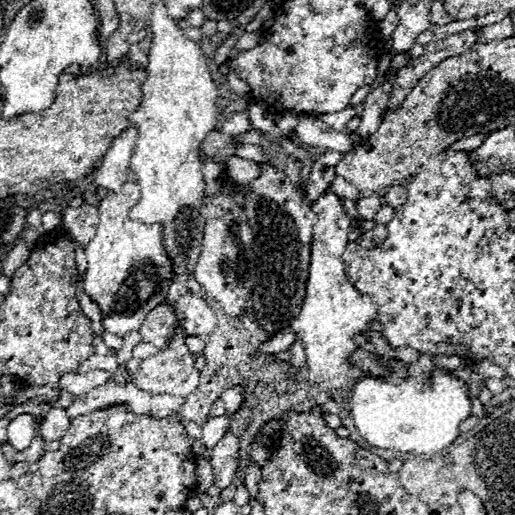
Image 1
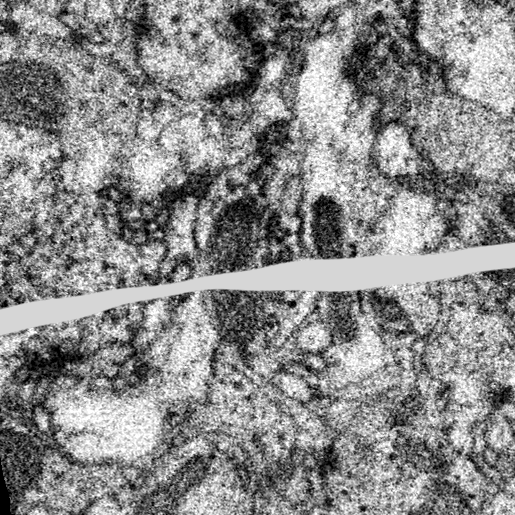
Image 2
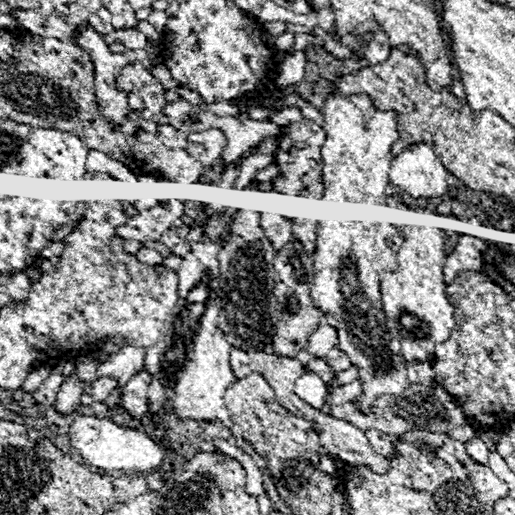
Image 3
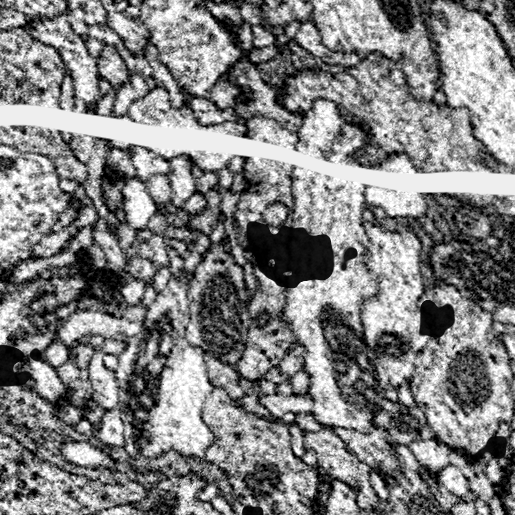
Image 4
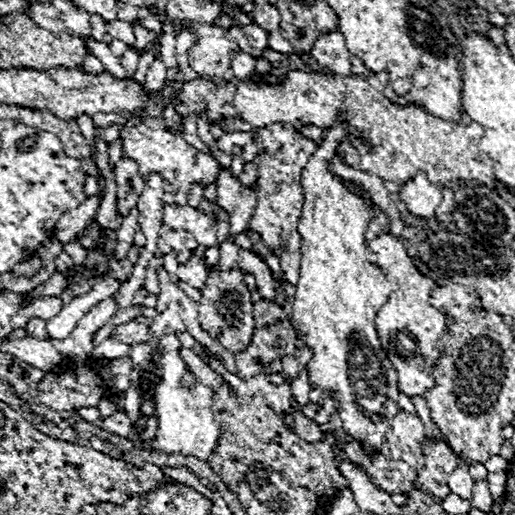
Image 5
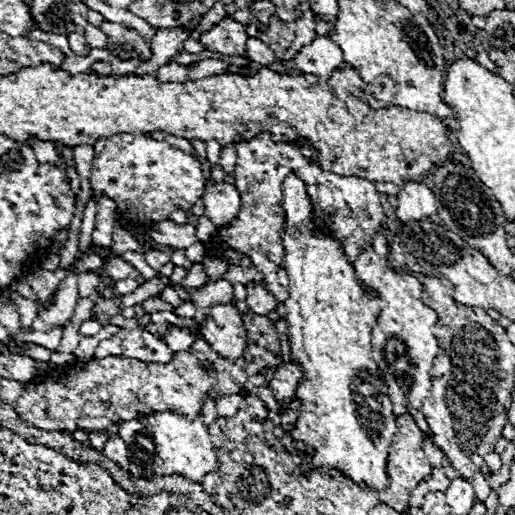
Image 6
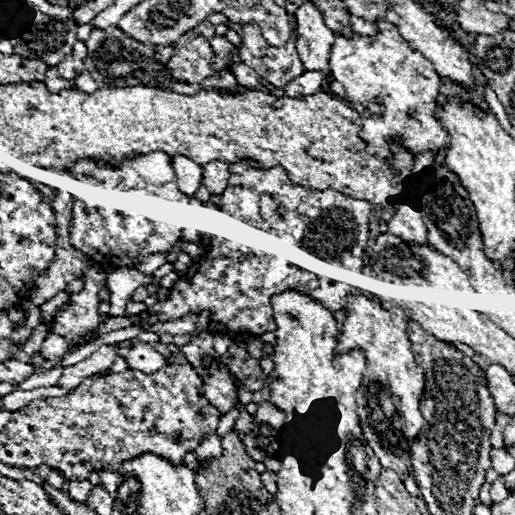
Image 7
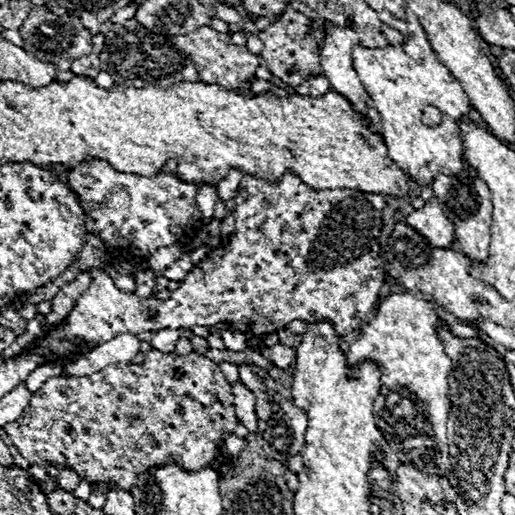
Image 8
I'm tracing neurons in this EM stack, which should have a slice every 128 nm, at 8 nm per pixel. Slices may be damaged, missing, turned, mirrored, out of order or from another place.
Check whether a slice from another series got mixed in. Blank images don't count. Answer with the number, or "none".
none

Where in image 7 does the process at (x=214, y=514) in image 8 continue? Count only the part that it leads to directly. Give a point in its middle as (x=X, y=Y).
(x=148, y=489)

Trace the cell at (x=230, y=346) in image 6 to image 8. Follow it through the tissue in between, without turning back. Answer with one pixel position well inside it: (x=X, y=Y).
(x=245, y=402)

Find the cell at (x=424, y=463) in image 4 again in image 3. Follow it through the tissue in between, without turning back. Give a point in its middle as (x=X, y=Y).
(x=466, y=433)

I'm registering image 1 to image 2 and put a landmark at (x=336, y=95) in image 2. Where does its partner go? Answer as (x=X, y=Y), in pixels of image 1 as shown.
(x=176, y=107)

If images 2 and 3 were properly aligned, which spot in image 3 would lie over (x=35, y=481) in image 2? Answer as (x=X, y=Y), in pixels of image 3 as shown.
(x=51, y=489)

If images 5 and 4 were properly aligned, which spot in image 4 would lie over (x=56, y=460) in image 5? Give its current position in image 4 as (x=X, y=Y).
(x=49, y=487)

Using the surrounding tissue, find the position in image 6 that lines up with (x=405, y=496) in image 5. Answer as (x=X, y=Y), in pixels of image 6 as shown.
(x=406, y=489)

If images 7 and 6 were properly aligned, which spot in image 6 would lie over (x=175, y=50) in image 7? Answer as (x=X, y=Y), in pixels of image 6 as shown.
(x=184, y=36)

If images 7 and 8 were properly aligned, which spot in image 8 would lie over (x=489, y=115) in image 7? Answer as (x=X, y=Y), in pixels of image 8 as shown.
(x=507, y=117)

